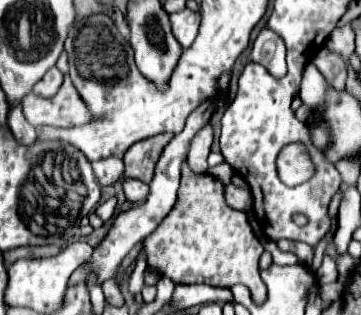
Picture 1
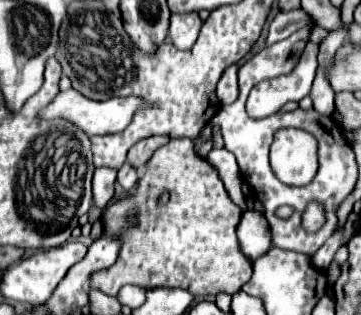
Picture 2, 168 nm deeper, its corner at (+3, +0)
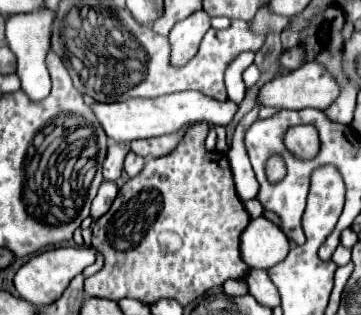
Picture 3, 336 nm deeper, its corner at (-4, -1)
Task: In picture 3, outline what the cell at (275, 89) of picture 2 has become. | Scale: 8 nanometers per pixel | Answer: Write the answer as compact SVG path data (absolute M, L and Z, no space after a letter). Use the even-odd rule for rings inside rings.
M260 103L254 105L254 109L240 121L240 125L236 127L236 133L234 133L234 139L232 139L232 147L228 149L228 159L230 159L230 165L232 165L232 173L234 173L234 183L236 183L236 191L238 191L238 197L242 201L246 199L254 199L260 185L256 181L256 175L252 171L252 165L250 165L250 159L244 151L244 143L242 143L242 131L244 127L248 127L248 123L254 123L258 119L258 111L260 111Z

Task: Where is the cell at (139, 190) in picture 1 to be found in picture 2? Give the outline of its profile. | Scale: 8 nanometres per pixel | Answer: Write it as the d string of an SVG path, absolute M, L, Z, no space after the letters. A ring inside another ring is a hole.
M127 162L117 170L117 180L119 180L119 184L125 188L125 192L129 192L129 190L135 188L137 176L139 176L139 172L137 172L133 166L129 166Z

